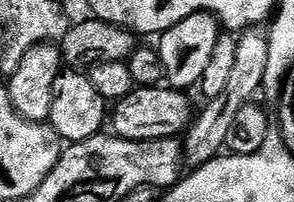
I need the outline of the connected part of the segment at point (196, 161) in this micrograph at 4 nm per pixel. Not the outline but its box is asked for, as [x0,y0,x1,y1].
[182,27,269,170]

